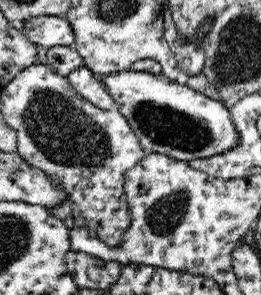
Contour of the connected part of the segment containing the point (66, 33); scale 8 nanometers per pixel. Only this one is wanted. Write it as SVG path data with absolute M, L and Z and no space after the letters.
M37 16L26 19L18 29L36 46L52 48L74 43L71 24L65 18L57 16Z

